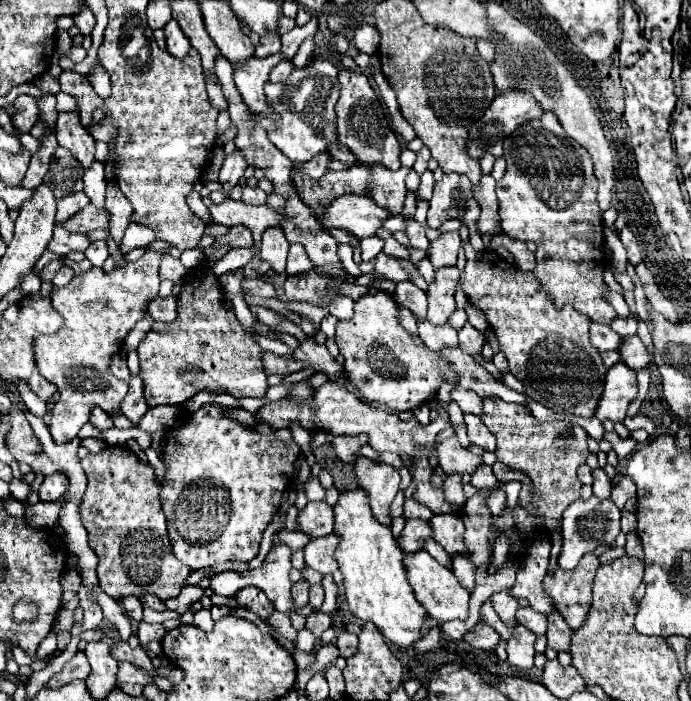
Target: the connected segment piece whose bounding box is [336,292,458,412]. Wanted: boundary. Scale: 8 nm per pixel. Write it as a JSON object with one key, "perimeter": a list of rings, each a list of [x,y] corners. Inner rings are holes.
{"perimeter":[[[368,292],[354,304],[354,316],[350,320],[342,320],[336,324],[336,344],[340,354],[344,356],[344,374],[360,392],[362,400],[378,402],[392,412],[414,410],[428,400],[434,398],[442,382],[450,382],[458,386],[454,372],[450,370],[448,362],[444,362],[436,352],[428,350],[420,338],[412,338],[400,324],[398,324],[398,306],[396,300],[386,292]]]}

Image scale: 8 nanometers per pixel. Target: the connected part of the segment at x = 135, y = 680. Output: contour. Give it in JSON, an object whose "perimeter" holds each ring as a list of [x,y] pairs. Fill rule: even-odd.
{"perimeter":[[[120,662],[118,664],[118,676],[116,682],[118,684],[150,684],[154,680],[154,676],[148,676],[142,668],[130,664],[130,662]]]}

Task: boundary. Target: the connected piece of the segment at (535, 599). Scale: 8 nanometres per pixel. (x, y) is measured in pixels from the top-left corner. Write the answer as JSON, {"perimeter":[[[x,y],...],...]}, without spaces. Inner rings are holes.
{"perimeter":[[[540,538],[530,546],[530,552],[522,558],[522,564],[516,572],[516,582],[510,588],[510,596],[526,598],[536,612],[552,612],[554,604],[542,588],[542,580],[548,572],[552,542],[550,538]]]}

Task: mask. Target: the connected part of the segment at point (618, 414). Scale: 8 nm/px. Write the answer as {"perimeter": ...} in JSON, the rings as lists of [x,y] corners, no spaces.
{"perimeter":[[[622,362],[614,364],[606,374],[604,392],[596,406],[594,416],[602,422],[604,420],[622,422],[626,418],[626,410],[628,410],[630,402],[636,398],[636,394],[638,394],[636,372]]]}

